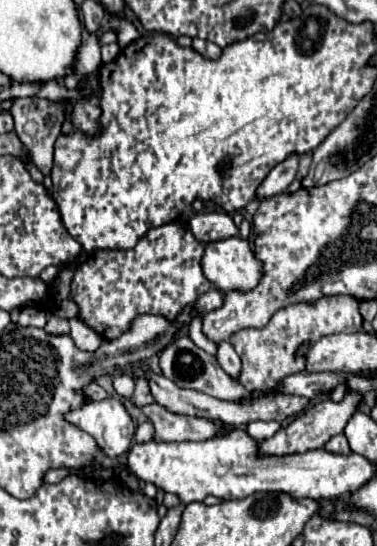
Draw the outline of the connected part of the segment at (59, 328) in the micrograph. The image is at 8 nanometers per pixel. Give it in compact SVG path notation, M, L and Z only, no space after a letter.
M55 316L55 318L51 318L51 320L47 322L45 330L47 330L47 334L51 334L51 336L55 336L55 334L67 334L67 332L69 332L69 324L67 324L67 320Z

